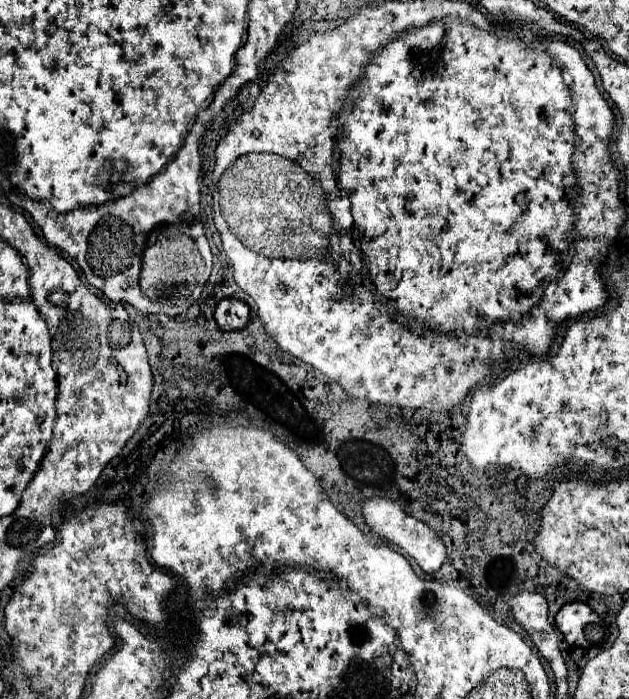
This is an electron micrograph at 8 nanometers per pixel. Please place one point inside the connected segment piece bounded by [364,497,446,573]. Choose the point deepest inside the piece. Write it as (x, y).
(386, 518)

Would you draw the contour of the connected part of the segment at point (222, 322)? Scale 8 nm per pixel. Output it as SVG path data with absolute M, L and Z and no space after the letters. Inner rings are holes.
M224 299L216 307L214 317L222 331L238 331L248 325L250 311L248 311L248 305L238 299Z

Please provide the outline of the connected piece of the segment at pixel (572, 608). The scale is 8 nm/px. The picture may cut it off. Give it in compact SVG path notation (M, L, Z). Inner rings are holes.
M582 601L566 603L556 615L556 625L570 645L578 645L584 649L602 643L606 637L602 619ZM588 625L590 633L586 635Z

